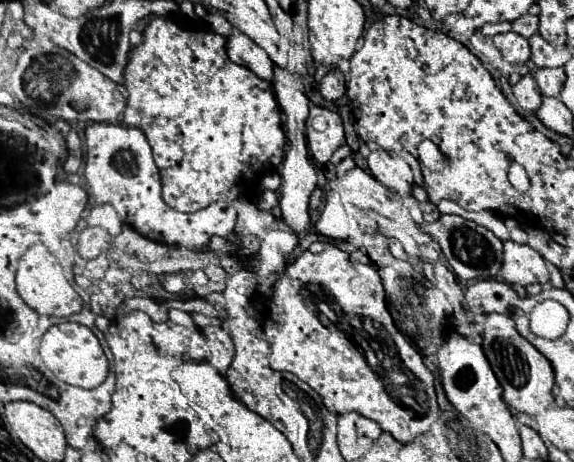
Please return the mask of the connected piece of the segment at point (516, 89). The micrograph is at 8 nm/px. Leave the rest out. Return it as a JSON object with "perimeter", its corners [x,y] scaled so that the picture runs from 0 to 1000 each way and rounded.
{"perimeter":[[[911,162],[894,184],[894,206],[908,227],[908,236],[918,236],[918,240],[932,240],[946,219],[946,201],[936,193],[936,180],[925,162]]]}

